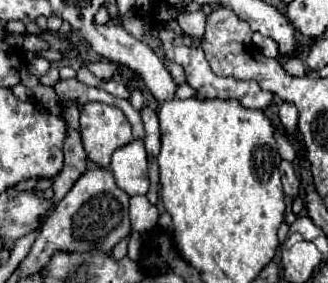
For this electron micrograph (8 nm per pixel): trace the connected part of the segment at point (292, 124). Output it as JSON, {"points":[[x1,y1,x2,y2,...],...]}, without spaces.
{"points":[[284,102,284,104,280,106,280,110,278,110,278,116,280,116,280,122,284,124,284,128,286,128,286,132,288,132,288,134,296,132,296,124,298,124,298,110,294,108,294,104]]}

